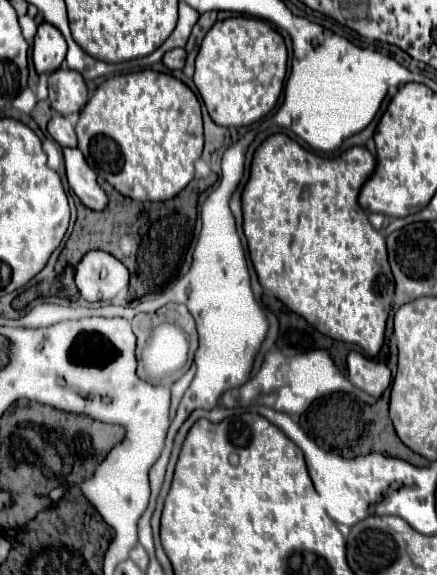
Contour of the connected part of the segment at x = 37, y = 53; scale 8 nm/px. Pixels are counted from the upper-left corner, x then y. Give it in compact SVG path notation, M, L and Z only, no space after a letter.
M42 23L38 27L36 39L34 39L34 49L32 49L32 59L36 73L52 73L56 71L66 57L66 41L58 29L54 29L50 23Z

